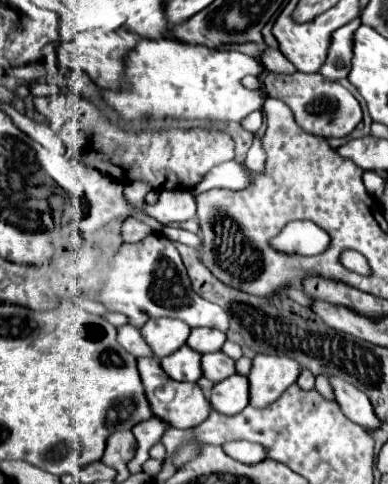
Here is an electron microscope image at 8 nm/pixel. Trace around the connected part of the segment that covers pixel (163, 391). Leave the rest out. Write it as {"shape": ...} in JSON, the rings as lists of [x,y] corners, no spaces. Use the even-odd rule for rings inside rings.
{"shape":[[[149,357],[137,359],[137,365],[139,365],[139,373],[141,373],[141,379],[143,379],[143,385],[145,385],[145,393],[147,393],[147,399],[151,403],[151,411],[153,411],[155,417],[161,417],[171,427],[177,427],[177,429],[195,427],[209,417],[211,403],[207,401],[207,395],[201,391],[201,387],[197,383],[173,381],[161,369],[159,359],[153,359],[153,357],[151,359]]]}

